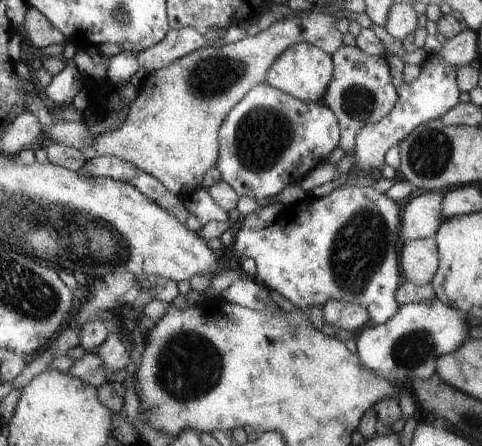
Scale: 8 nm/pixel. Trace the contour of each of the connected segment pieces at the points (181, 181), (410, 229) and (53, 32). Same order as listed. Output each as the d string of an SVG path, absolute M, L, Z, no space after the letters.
M329 6L326 13L318 12L316 9L309 10L309 12L299 11L299 13L300 15L294 12L291 17L277 19L268 28L260 30L254 36L246 36L217 47L207 44L190 51L179 60L173 60L169 66L146 73L137 86L138 93L135 100L129 104L129 112L125 121L116 130L106 131L94 137L87 130L85 123L52 120L45 106L38 104L38 97L33 91L27 94L23 108L35 115L41 126L41 132L45 132L51 140L77 150L81 146L92 146L97 155L115 155L121 160L127 160L149 176L156 178L171 194L185 199L191 192L202 188L203 174L209 168L213 168L213 164L215 164L217 148L219 148L217 130L219 130L219 124L223 122L227 111L231 110L231 107L239 102L239 99L243 98L243 95L252 86L264 80L267 69L283 50L292 43L307 42L311 46L323 50L325 54L331 55L342 45L342 34L337 30L338 19L331 16L332 11Z
M421 191L408 199L399 219L400 242L434 236L442 221L439 216L441 196L441 191Z
M28 7L24 14L23 28L27 38L36 48L43 48L49 44L61 44L65 42L64 36L57 30L39 10Z

